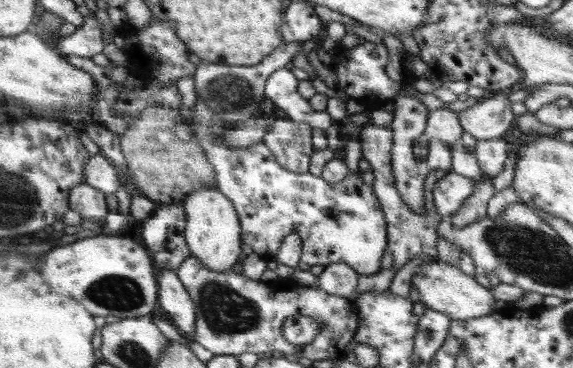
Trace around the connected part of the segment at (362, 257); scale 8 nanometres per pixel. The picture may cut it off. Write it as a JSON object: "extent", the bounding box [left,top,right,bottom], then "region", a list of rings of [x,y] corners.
{"extent":[188,96,388,276],"region":[[[196,96],[193,110],[188,113],[188,125],[195,138],[200,140],[201,148],[205,149],[208,160],[216,171],[216,184],[225,196],[232,201],[240,215],[242,237],[253,253],[266,261],[274,259],[283,246],[287,236],[296,234],[301,241],[302,257],[295,267],[301,270],[310,270],[312,266],[325,266],[331,263],[345,263],[351,266],[360,276],[369,276],[379,272],[381,256],[387,247],[388,232],[385,232],[383,208],[374,189],[363,183],[360,173],[348,174],[341,182],[329,184],[323,176],[315,176],[309,171],[301,174],[285,170],[277,164],[267,145],[261,140],[247,149],[229,147],[225,141],[218,139],[225,129],[233,128],[225,118],[215,117],[216,112],[209,109],[201,96]]]}

